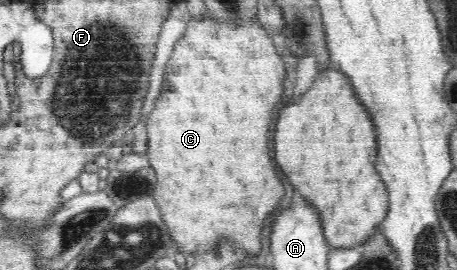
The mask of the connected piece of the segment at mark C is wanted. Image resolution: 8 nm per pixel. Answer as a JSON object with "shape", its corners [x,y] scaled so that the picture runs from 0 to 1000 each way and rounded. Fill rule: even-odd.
{"shape":[[[455,59],[451,74],[420,74],[411,81],[411,100],[398,141],[385,156],[381,193],[363,237],[359,259],[359,304],[354,304],[354,333],[350,333],[350,363],[346,363],[346,400],[354,415],[350,437],[341,437],[341,415],[333,415],[324,430],[319,459],[319,504],[324,507],[324,578],[326,615],[337,626],[341,648],[341,689],[335,737],[348,763],[352,807],[365,844],[365,859],[376,885],[379,907],[387,933],[440,937],[449,926],[475,933],[475,919],[486,893],[512,881],[512,915],[538,926],[543,941],[565,941],[573,919],[573,844],[578,844],[578,815],[586,807],[586,793],[608,763],[617,726],[621,726],[621,689],[613,681],[608,637],[600,622],[595,578],[591,578],[591,496],[595,496],[595,400],[604,400],[604,385],[613,378],[613,356],[621,348],[621,281],[630,281],[621,252],[621,230],[608,185],[600,170],[591,141],[591,126],[582,115],[573,89],[560,74],[543,74],[534,89],[516,81],[477,81],[464,59]]]}

